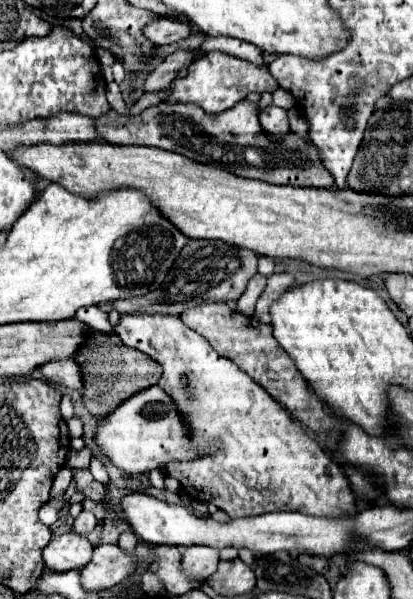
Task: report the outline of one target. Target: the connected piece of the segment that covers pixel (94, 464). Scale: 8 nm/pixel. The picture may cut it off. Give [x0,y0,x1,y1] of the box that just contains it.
[89,457,109,485]

